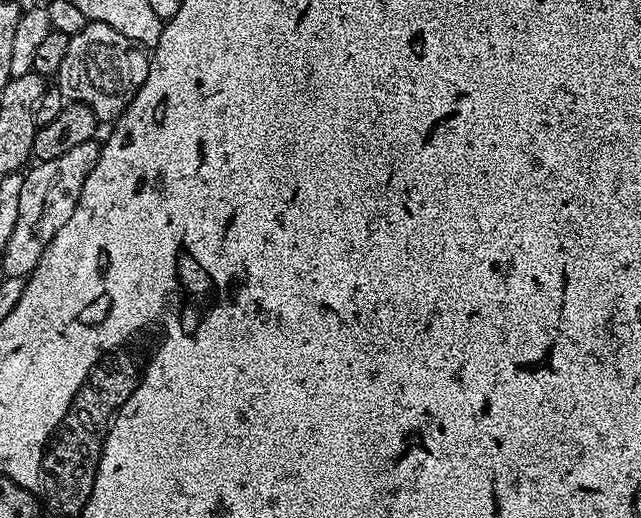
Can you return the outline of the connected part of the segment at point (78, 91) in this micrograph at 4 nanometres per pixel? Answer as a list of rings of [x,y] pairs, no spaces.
[[[94,20],[78,34],[68,37],[66,58],[54,77],[54,84],[65,101],[89,104],[97,121],[115,122],[146,82],[149,63],[149,57],[141,45],[126,38],[126,34],[118,34],[114,26]]]

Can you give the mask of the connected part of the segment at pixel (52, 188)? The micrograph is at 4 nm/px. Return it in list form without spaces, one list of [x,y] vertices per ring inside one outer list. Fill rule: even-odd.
[[[90,139],[81,142],[79,146],[73,146],[68,153],[62,154],[62,158],[39,161],[35,165],[37,168],[25,175],[19,199],[18,220],[2,251],[4,276],[27,278],[32,275],[44,247],[51,242],[54,233],[66,226],[70,214],[74,214],[82,186],[90,170],[94,170],[99,154],[100,144],[95,139]]]

